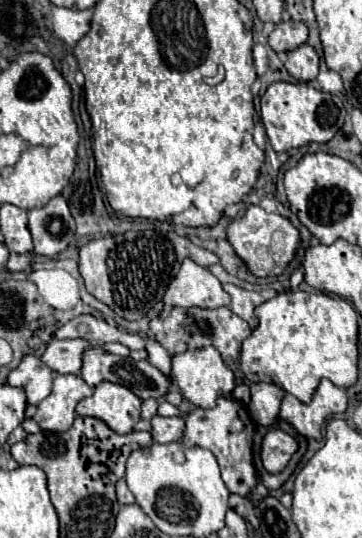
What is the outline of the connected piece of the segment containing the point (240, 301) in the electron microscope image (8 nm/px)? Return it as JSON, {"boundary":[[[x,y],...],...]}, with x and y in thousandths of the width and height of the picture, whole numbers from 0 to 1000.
{"boundary":[[[622,526],[616,537],[638,548],[638,578],[655,582],[660,589],[671,589],[693,612],[710,608],[710,589],[699,582],[699,574],[710,571],[710,563],[721,563],[721,548],[710,548],[704,541],[682,541],[666,537],[644,526]]]}

